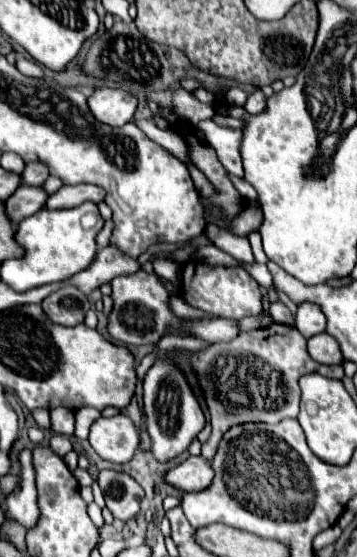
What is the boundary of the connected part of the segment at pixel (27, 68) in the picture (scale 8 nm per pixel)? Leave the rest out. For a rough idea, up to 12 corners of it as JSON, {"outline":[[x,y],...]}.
{"outline":[[20,56],[16,58],[16,68],[26,76],[42,76],[38,64]]}

